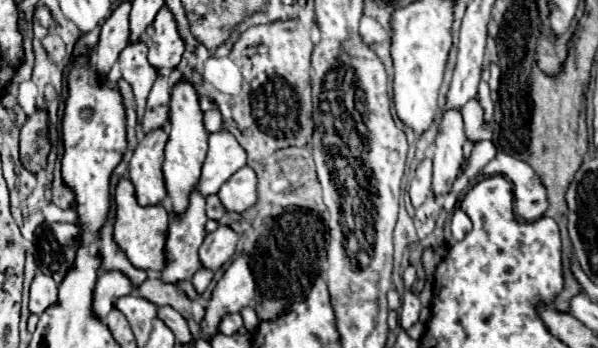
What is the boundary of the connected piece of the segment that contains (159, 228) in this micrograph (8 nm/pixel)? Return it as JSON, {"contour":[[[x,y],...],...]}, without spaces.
{"contour":[[[123,178],[117,184],[115,190],[115,202],[117,202],[117,222],[115,222],[115,242],[121,246],[121,250],[127,254],[131,264],[139,270],[163,270],[165,266],[165,240],[167,240],[167,226],[169,226],[169,214],[167,210],[157,206],[139,206],[135,200],[135,188],[131,180]]]}

